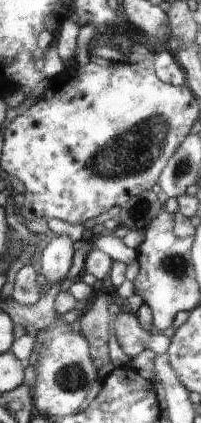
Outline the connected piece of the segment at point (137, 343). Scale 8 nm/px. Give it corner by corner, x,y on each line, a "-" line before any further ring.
129,309
116,315
112,328
114,328
114,334
116,334
120,348
130,359
133,359
146,348
150,348
156,355
164,354
168,350
170,339
168,340
165,335
162,336
154,328
151,328
150,332
144,330
135,313

